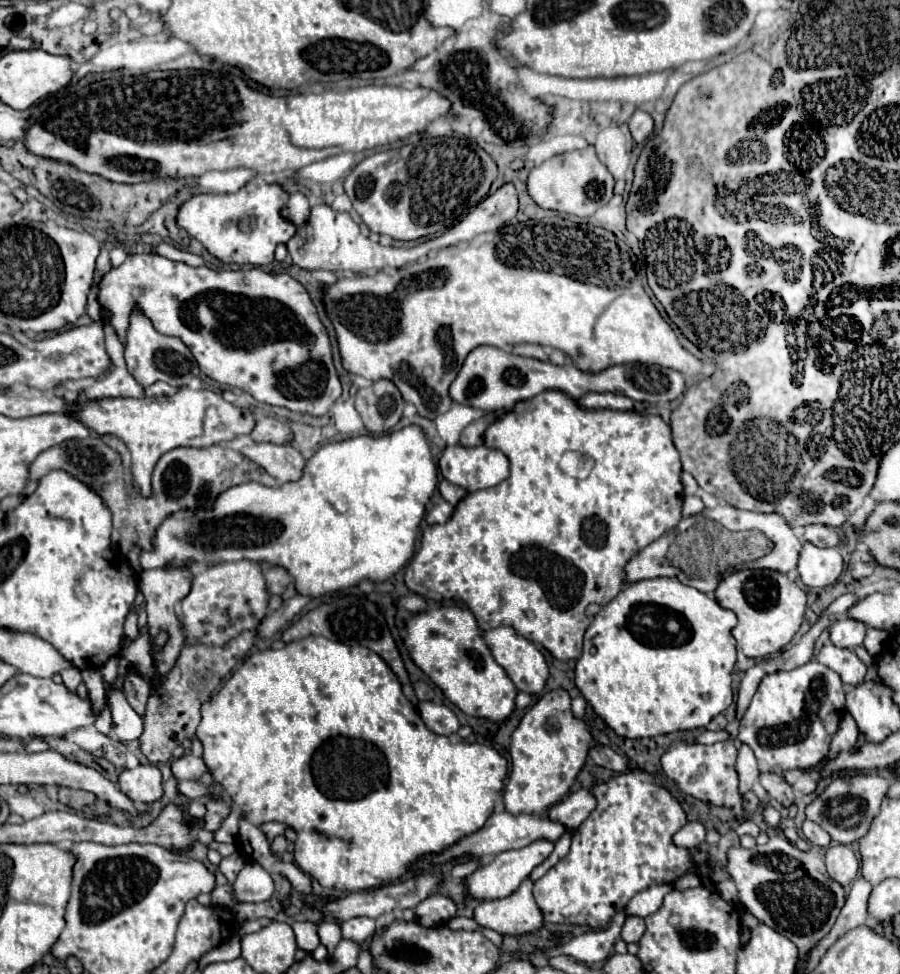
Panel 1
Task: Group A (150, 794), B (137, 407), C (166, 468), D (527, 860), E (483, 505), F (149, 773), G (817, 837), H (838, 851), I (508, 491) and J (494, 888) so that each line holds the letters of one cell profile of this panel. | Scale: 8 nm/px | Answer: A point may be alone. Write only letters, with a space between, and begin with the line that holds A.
A F
B
C
D J
E I
G
H

